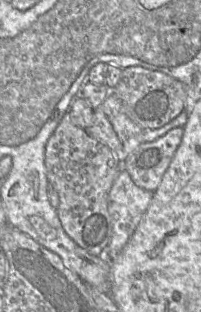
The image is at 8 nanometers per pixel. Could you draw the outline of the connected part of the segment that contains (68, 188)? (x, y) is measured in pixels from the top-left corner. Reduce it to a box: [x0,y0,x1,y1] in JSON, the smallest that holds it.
[44,112,123,256]

